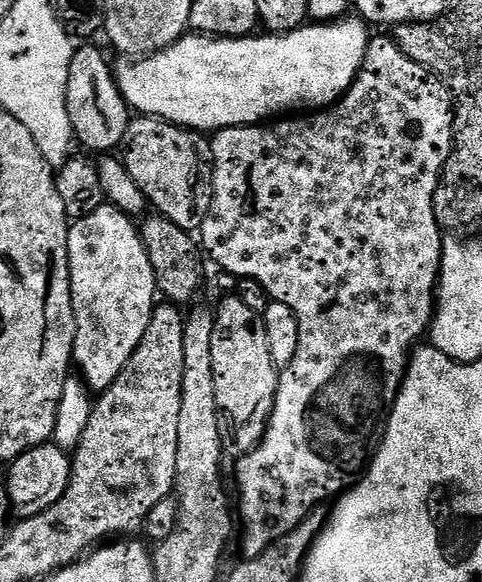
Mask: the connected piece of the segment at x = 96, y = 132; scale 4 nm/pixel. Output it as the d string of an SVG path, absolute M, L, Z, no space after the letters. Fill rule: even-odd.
M82 44L75 49L72 64L68 68L68 116L72 120L74 137L79 147L114 152L121 147L122 139L126 137L126 130L132 121L132 111L120 92L112 62L110 66L109 60L90 45L94 44Z

